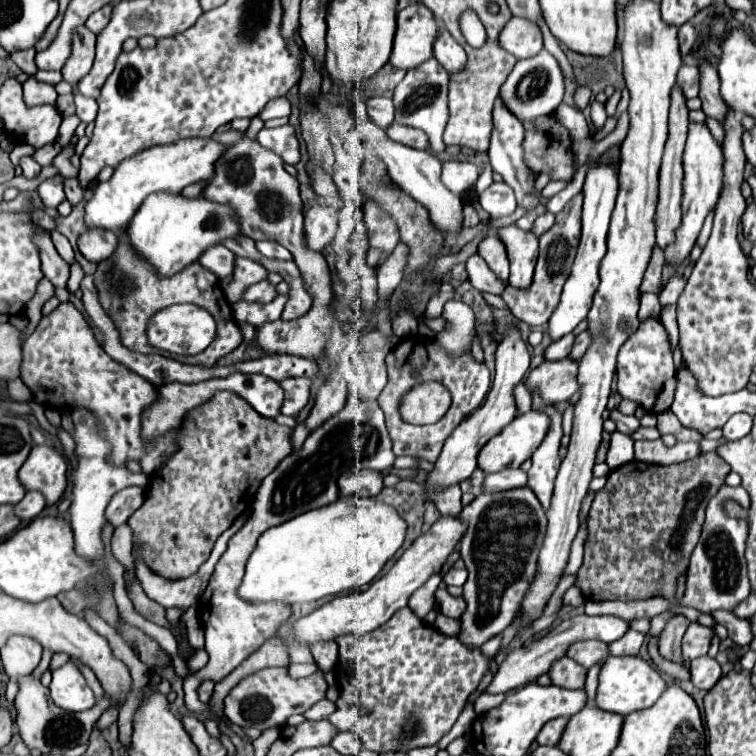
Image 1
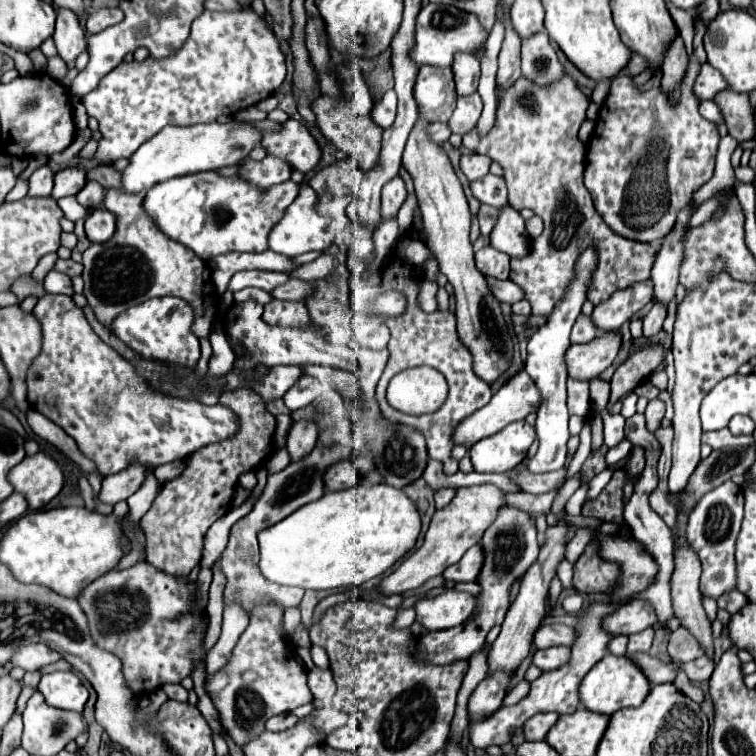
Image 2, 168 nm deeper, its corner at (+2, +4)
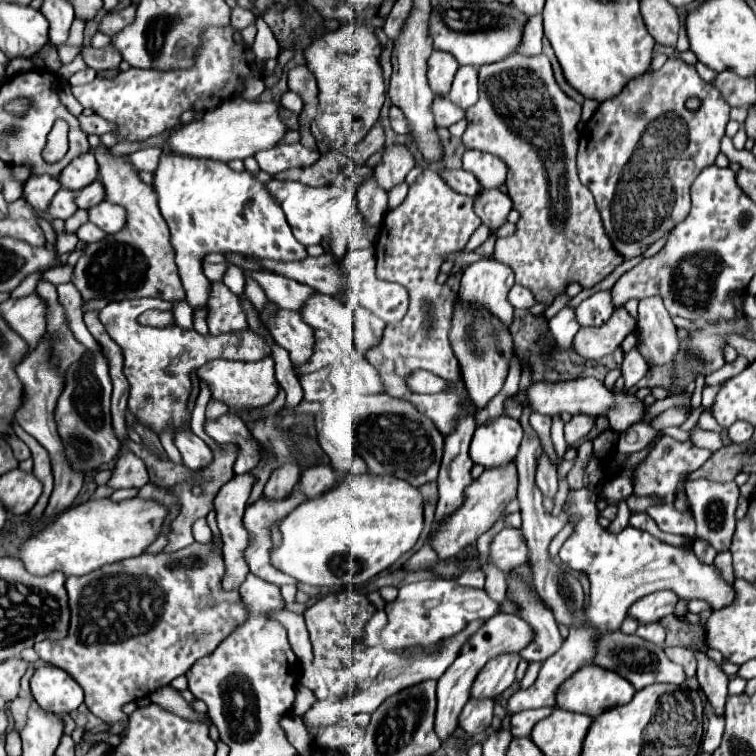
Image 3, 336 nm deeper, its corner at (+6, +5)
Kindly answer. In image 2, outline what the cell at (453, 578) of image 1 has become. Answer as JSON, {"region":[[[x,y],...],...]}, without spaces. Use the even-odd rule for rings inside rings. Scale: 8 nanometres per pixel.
{"region":[[[473,545],[471,549],[467,549],[467,553],[461,557],[461,561],[457,561],[455,565],[449,565],[443,573],[443,577],[447,581],[475,581],[475,577],[479,575],[483,563],[483,551],[479,545]]]}

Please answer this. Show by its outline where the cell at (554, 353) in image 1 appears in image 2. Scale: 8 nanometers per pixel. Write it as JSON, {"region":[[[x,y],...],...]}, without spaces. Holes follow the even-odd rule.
{"region":[[[581,315],[577,319],[577,323],[573,325],[573,331],[571,331],[571,343],[589,343],[593,337],[597,335],[597,329],[593,327],[591,319]]]}

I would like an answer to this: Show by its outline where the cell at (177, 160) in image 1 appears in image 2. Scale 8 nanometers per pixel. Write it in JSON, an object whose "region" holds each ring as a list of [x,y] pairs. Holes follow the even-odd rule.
{"region":[[[199,123],[191,127],[165,127],[149,141],[145,141],[131,157],[129,165],[121,173],[121,189],[125,193],[145,193],[153,185],[167,181],[171,177],[183,177],[201,171],[215,171],[221,167],[241,163],[251,149],[261,141],[261,131],[253,129],[249,123]]]}

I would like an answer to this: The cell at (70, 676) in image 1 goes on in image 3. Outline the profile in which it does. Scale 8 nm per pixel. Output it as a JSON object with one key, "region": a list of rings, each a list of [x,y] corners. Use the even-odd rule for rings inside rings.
{"region":[[[39,666],[31,676],[35,702],[51,714],[69,714],[83,704],[83,688],[57,666]]]}

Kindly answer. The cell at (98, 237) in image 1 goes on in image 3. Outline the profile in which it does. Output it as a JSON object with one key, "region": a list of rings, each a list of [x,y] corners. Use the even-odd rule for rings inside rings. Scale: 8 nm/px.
{"region":[[[101,202],[89,208],[89,222],[97,224],[107,234],[115,234],[125,226],[125,210],[119,204]]]}

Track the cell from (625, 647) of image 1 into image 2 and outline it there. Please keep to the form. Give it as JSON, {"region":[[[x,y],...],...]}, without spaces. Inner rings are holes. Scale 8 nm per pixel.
{"region":[[[653,629],[633,633],[633,635],[629,635],[627,653],[647,653],[651,647],[651,641],[653,641]]]}

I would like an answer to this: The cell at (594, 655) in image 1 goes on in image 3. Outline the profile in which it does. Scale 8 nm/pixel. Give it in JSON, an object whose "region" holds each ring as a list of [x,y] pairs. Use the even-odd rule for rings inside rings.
{"region":[[[499,612],[493,618],[489,618],[461,648],[459,656],[455,662],[445,670],[445,674],[437,682],[437,714],[435,714],[435,732],[441,740],[449,738],[449,734],[457,728],[457,718],[461,714],[461,708],[469,700],[469,688],[473,680],[477,678],[477,672],[493,658],[499,654],[509,654],[509,652],[521,652],[529,642],[533,640],[533,630],[529,624],[519,620],[513,614]]]}

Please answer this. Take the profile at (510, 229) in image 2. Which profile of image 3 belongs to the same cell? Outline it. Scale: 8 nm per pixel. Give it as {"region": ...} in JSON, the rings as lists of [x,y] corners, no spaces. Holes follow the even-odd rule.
{"region":[[[481,190],[481,196],[475,196],[475,206],[473,206],[481,222],[491,230],[499,228],[507,220],[511,208],[513,208],[511,198],[501,190]]]}

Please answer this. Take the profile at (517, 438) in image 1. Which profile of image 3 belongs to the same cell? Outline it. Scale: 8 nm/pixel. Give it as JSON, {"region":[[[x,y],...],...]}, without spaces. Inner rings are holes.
{"region":[[[509,416],[489,418],[485,424],[477,426],[471,440],[471,460],[485,468],[501,466],[515,460],[519,444],[523,438],[523,428],[517,420]]]}

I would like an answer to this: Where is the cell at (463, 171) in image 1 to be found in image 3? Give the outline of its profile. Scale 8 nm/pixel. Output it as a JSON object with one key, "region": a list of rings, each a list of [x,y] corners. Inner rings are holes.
{"region":[[[467,150],[463,154],[463,168],[475,174],[483,188],[499,188],[507,178],[507,164],[503,164],[501,158],[479,150]]]}

